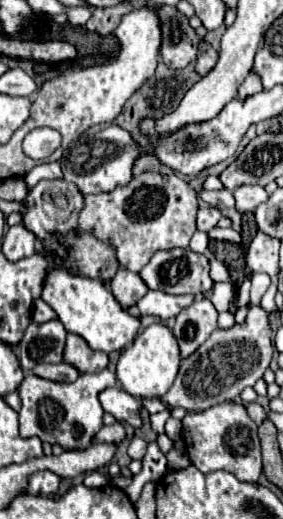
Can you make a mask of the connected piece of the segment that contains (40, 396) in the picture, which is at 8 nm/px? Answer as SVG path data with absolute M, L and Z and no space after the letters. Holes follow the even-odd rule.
M103 370L99 374L81 374L75 382L53 382L41 376L27 374L19 386L21 410L19 410L19 432L23 438L37 436L43 442L59 444L67 450L87 448L93 442L95 432L103 426L104 410L97 394L109 386L119 386L115 372ZM51 410L51 416L49 416ZM51 418L51 426L49 426Z

